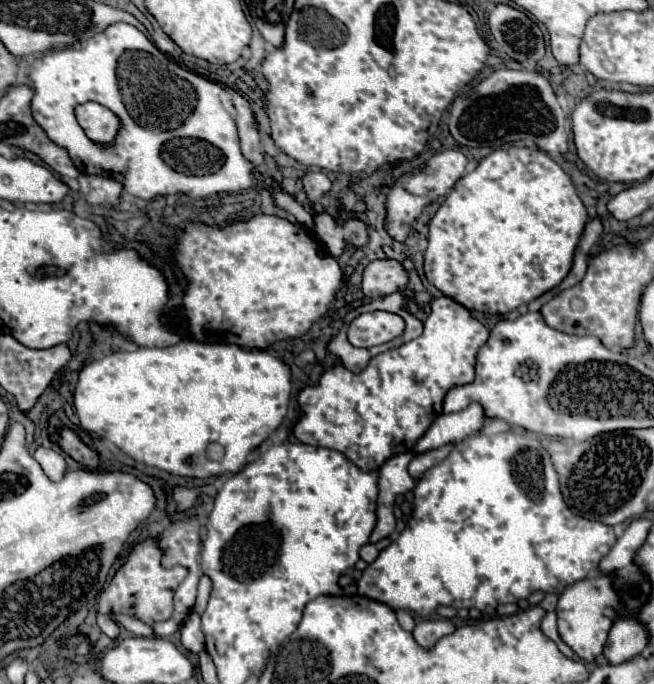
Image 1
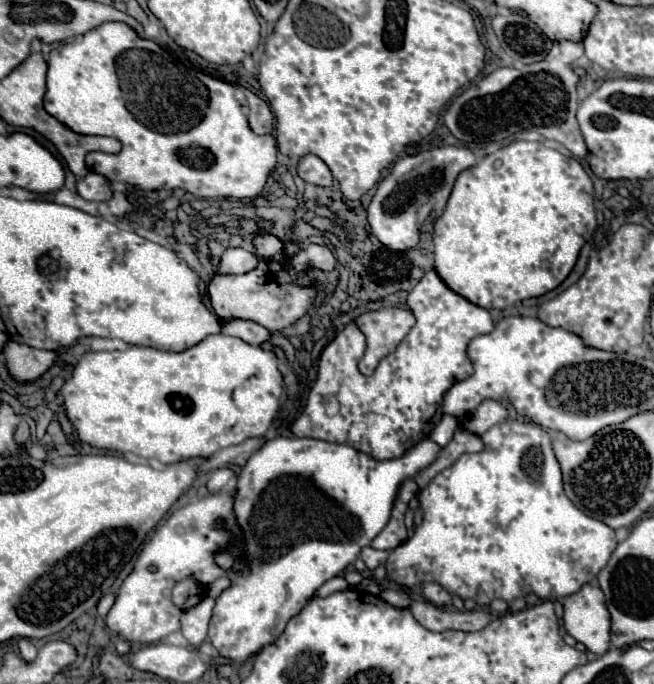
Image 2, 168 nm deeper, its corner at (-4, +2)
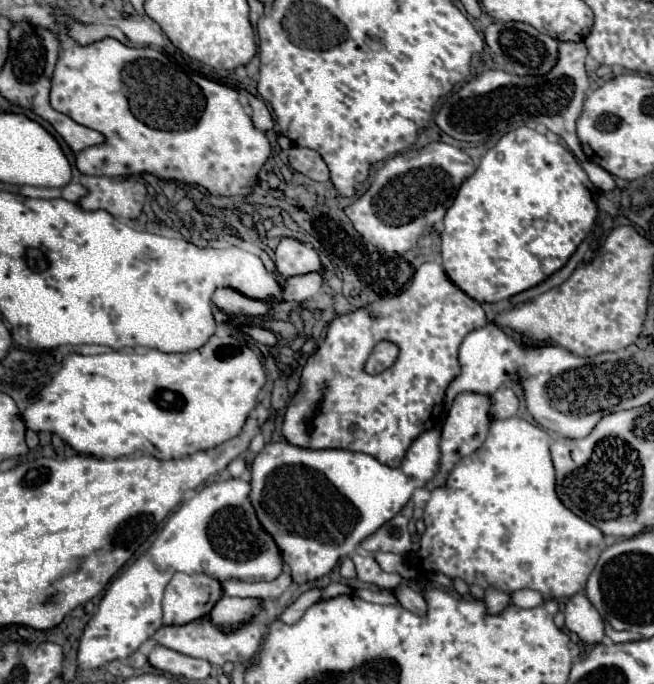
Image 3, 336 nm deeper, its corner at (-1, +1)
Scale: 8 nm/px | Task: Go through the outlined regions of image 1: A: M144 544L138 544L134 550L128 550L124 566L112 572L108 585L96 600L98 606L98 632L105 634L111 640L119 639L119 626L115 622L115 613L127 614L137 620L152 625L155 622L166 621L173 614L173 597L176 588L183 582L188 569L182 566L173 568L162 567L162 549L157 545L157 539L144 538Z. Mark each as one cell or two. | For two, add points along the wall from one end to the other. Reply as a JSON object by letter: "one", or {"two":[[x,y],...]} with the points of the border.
{"A":"one"}

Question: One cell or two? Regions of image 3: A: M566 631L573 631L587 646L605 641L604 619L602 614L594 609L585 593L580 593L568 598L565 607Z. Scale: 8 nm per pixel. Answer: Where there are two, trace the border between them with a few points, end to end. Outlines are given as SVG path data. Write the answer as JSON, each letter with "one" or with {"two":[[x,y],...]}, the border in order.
{"A":"one"}

